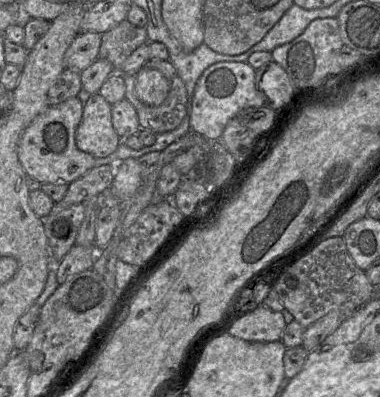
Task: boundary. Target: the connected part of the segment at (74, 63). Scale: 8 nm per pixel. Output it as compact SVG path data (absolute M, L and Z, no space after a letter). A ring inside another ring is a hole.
M95 32L80 33L65 52L65 69L82 72L98 59L100 45L101 34Z

